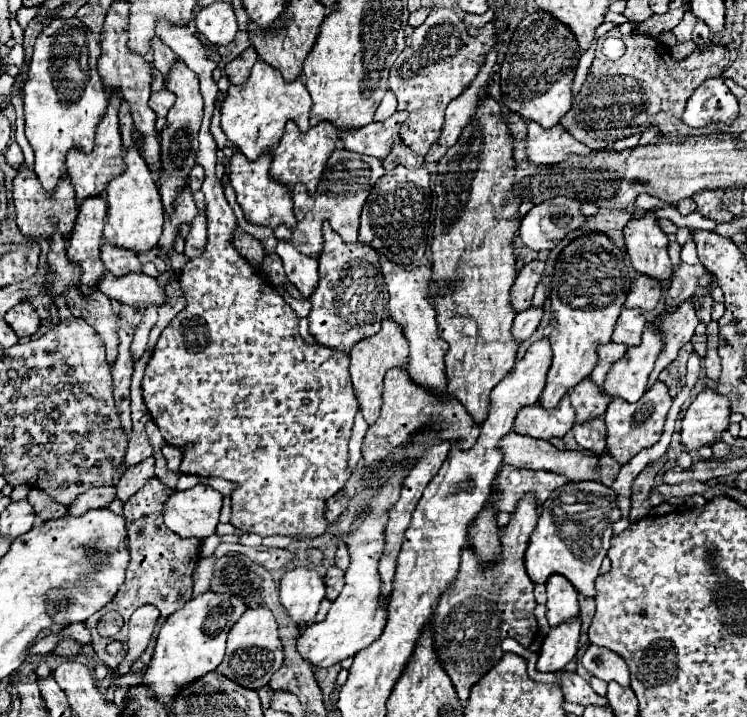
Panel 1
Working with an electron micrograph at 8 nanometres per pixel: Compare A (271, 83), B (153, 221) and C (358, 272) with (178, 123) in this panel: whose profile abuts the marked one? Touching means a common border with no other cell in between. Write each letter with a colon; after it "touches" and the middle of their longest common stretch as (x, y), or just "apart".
A: apart
B: touches (160, 195)
C: apart

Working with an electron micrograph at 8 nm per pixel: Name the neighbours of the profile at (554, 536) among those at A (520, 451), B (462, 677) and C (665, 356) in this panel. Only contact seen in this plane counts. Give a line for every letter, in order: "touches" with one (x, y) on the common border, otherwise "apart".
A: touches (581, 480)
B: touches (526, 549)
C: apart

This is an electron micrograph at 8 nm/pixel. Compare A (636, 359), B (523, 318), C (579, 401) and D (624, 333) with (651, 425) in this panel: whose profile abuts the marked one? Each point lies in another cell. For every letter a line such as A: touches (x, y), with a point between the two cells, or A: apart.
A: touches (628, 401)
B: apart
C: touches (607, 407)
D: apart

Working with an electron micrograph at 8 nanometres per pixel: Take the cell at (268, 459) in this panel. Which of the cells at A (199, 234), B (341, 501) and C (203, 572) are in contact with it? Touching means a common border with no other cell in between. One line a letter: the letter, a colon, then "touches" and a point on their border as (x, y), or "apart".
A: touches (207, 238)
B: touches (324, 506)
C: apart

